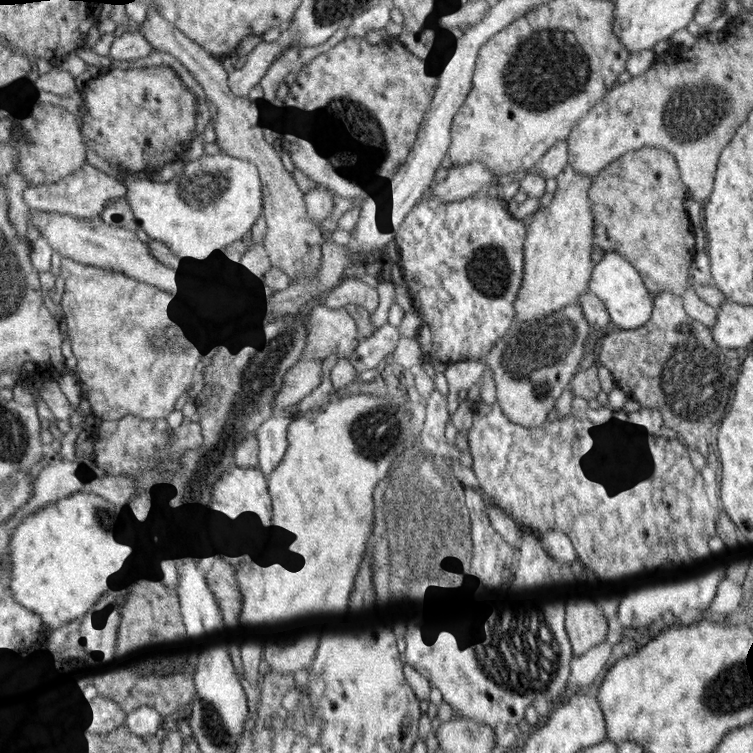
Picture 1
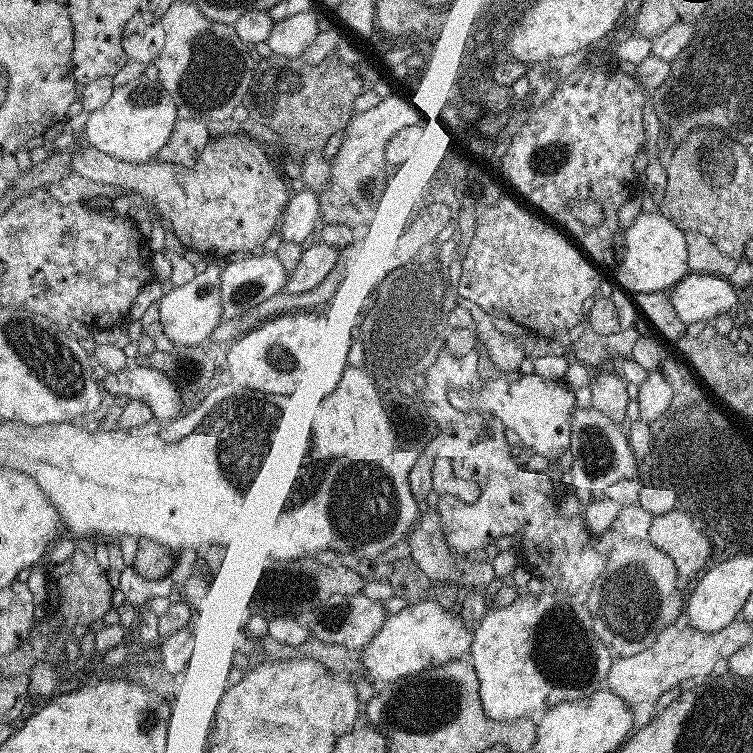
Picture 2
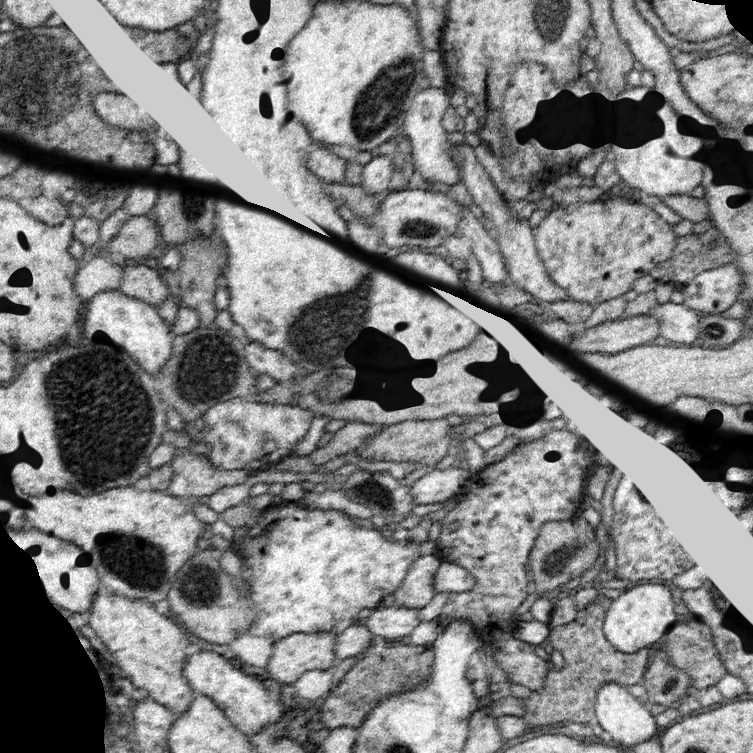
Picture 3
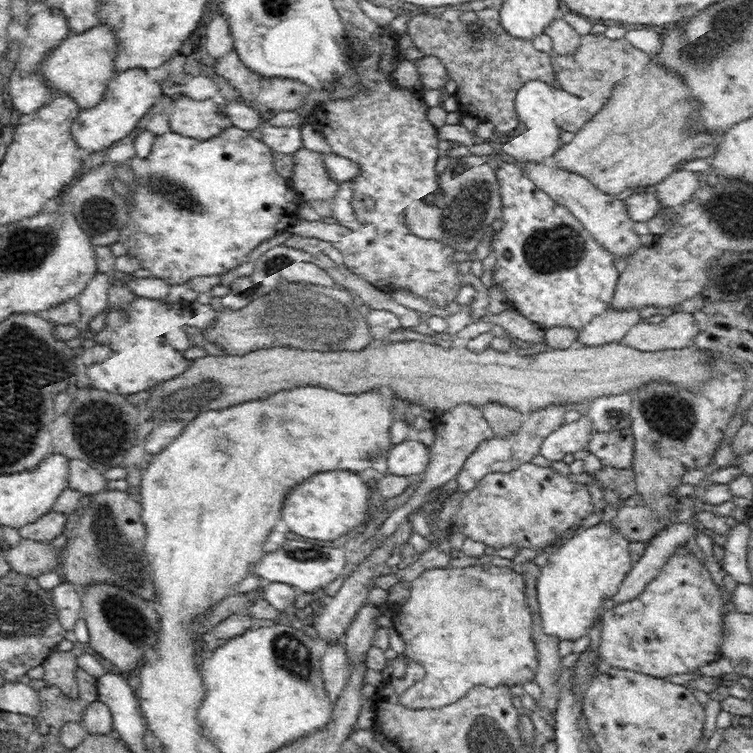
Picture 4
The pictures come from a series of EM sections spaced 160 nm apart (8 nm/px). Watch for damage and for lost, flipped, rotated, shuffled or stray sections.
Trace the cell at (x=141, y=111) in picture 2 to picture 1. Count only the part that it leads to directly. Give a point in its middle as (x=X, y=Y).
(x=217, y=199)

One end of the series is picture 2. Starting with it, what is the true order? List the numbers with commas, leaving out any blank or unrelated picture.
2, 3, 4, 1

